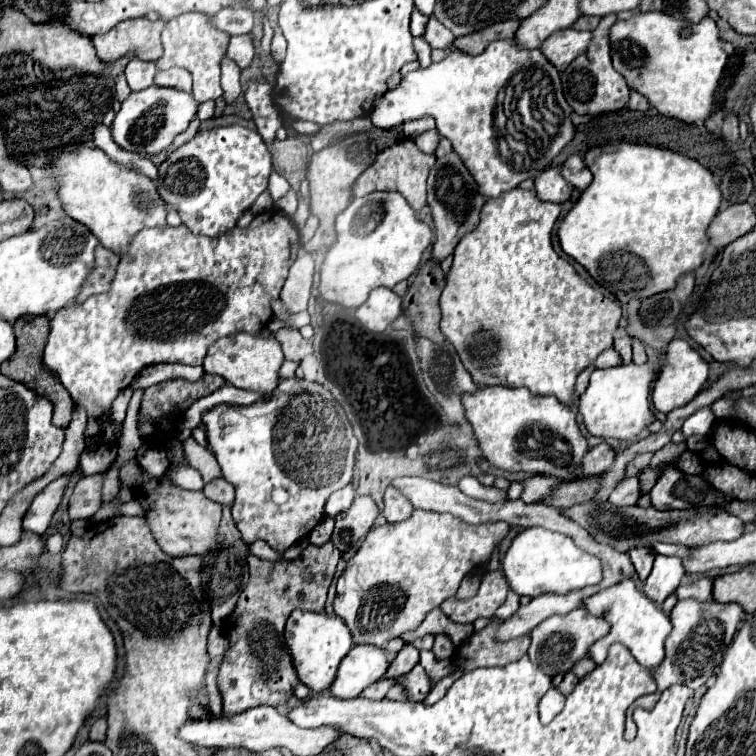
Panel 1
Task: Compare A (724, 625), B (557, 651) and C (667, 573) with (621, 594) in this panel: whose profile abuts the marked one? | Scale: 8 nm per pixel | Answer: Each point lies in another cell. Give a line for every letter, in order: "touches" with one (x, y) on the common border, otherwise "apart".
A: touches (665, 641)
B: touches (604, 619)
C: touches (649, 598)

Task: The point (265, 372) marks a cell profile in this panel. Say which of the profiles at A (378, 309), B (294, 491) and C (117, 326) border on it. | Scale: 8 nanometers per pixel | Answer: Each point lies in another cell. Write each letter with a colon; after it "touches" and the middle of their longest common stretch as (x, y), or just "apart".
A: apart
B: touches (273, 391)
C: touches (226, 338)

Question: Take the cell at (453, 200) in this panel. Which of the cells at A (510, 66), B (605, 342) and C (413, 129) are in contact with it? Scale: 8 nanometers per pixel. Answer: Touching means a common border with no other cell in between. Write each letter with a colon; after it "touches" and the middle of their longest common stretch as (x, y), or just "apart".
A: touches (470, 173)
B: touches (473, 229)
C: apart

